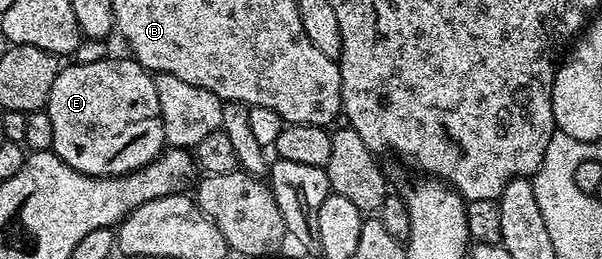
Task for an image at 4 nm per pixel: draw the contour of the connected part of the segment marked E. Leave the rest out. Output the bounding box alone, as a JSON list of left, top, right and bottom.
[46,56,165,177]

